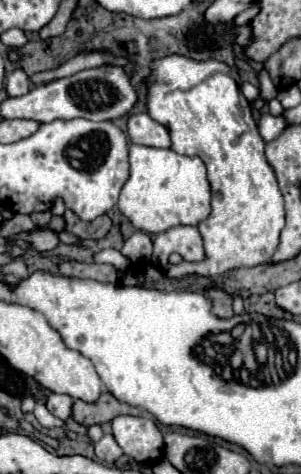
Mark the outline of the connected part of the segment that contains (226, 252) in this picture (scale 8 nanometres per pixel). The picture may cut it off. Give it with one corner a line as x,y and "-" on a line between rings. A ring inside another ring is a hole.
166,55
150,63
150,75
144,79
148,85
146,91
146,109
148,115
164,125
172,139
172,149
180,155
198,155
208,169
208,181
212,189
212,211
198,223
198,231
204,241
206,257
198,263
182,263
180,267
168,265
168,277
184,277
190,273
202,277
216,277
230,269
254,267
268,263
272,253
278,247
280,231
284,227
284,199
280,195
276,175
268,161
264,159
264,141
252,119
252,109
246,97
240,93
238,83
230,75
230,67
222,61
196,61
184,55

